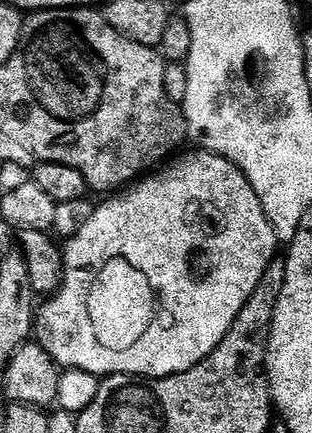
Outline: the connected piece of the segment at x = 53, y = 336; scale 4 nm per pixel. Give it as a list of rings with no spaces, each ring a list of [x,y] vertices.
[[[193,152],[187,157],[179,156],[174,159],[179,161],[171,160],[163,164],[157,171],[133,182],[125,191],[103,200],[106,201],[103,205],[95,204],[90,218],[81,222],[74,236],[65,242],[62,254],[62,286],[47,300],[50,301],[47,305],[45,302],[39,308],[36,318],[37,344],[42,345],[44,351],[48,351],[48,355],[52,355],[54,362],[63,370],[88,371],[99,379],[113,377],[115,373],[139,379],[157,379],[171,377],[196,367],[196,363],[212,355],[220,339],[228,335],[228,327],[232,327],[236,315],[240,315],[244,303],[248,303],[252,291],[256,291],[256,283],[260,283],[264,271],[268,271],[268,267],[275,261],[277,253],[274,252],[280,248],[280,242],[272,231],[272,223],[268,223],[268,215],[264,215],[264,207],[256,191],[252,191],[252,183],[248,183],[246,176],[228,159],[215,153]]]

